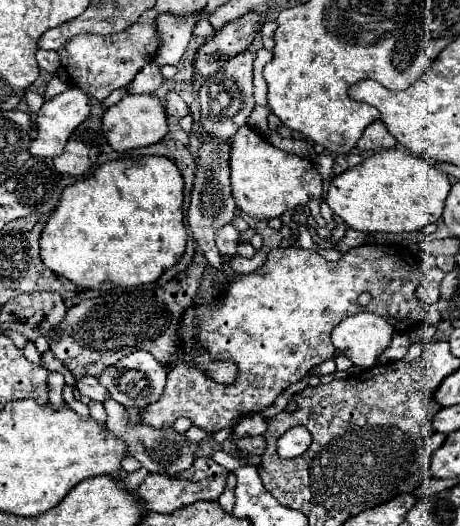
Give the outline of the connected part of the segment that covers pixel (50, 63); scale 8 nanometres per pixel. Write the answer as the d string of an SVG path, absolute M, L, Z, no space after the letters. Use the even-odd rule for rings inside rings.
M38 50L36 54L36 60L40 64L42 70L54 74L58 68L60 68L60 62L58 62L58 54L56 52L48 52L48 50Z

